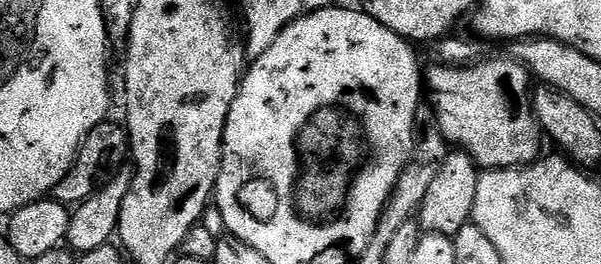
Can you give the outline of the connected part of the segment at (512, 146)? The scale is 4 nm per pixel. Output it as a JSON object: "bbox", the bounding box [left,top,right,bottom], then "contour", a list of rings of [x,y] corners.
{"bbox":[425,56,545,170],"contour":[[[510,56],[483,61],[466,66],[438,64],[428,74],[426,71],[425,90],[431,93],[433,121],[452,147],[468,154],[483,170],[530,166],[539,161],[545,143],[533,109],[532,75]]]}

